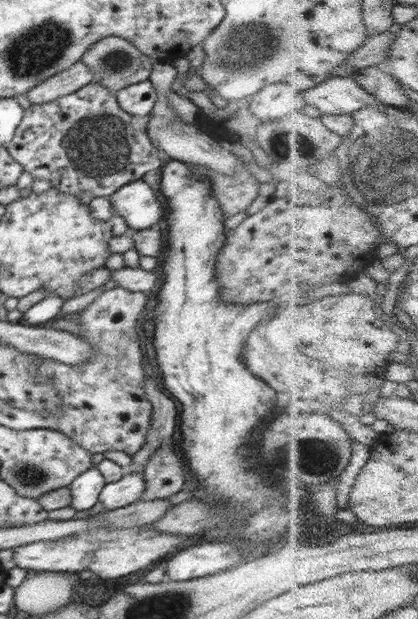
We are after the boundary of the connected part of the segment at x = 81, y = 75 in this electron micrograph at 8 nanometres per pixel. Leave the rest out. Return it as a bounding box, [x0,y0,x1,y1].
[24,61,94,104]

